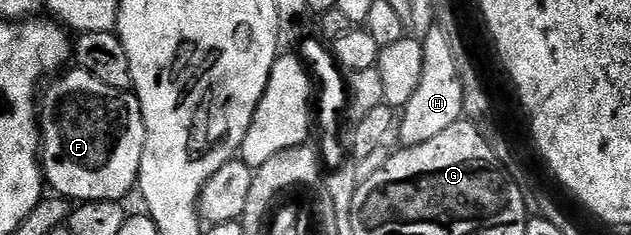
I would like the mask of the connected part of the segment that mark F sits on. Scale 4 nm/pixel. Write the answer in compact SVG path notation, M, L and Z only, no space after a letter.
M71 69L71 73L55 76L40 97L40 164L45 184L49 188L51 185L57 196L74 203L122 201L130 192L135 192L146 142L138 95L133 91L108 87L108 83L100 83L96 75L88 75L83 69Z

